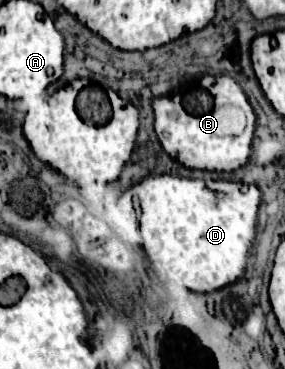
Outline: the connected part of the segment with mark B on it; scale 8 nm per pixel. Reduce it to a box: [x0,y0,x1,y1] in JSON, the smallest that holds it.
[153,76,255,172]

